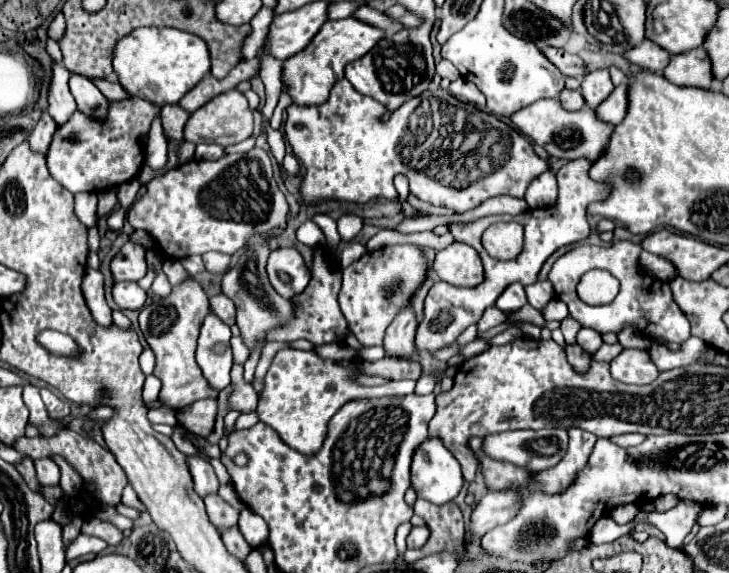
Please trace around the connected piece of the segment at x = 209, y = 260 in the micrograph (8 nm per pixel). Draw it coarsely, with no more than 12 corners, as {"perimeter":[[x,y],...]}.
{"perimeter":[[209,252],[203,255],[209,272],[224,274],[230,256]]}

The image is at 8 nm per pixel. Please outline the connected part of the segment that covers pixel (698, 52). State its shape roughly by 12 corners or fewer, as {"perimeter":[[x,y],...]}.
{"perimeter":[[704,48],[674,54],[664,78],[678,86],[710,88]]}

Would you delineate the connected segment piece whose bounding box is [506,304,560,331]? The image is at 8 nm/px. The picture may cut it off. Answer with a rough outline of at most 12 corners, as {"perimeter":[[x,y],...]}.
{"perimeter":[[530,304],[514,314],[508,314],[506,322],[532,322],[551,331],[560,322],[546,321]]}

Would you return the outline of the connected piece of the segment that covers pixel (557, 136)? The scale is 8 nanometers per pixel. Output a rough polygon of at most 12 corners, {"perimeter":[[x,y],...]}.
{"perimeter":[[538,100],[512,116],[550,156],[590,164],[614,124]]}

